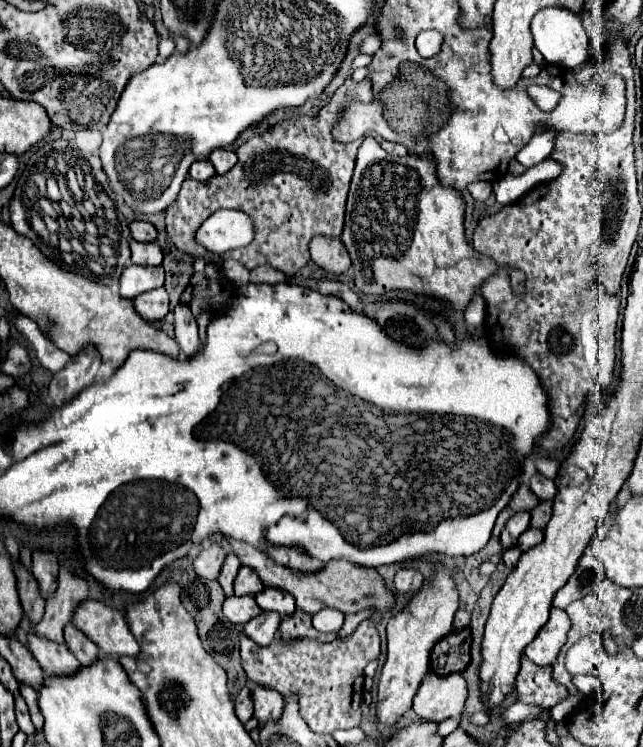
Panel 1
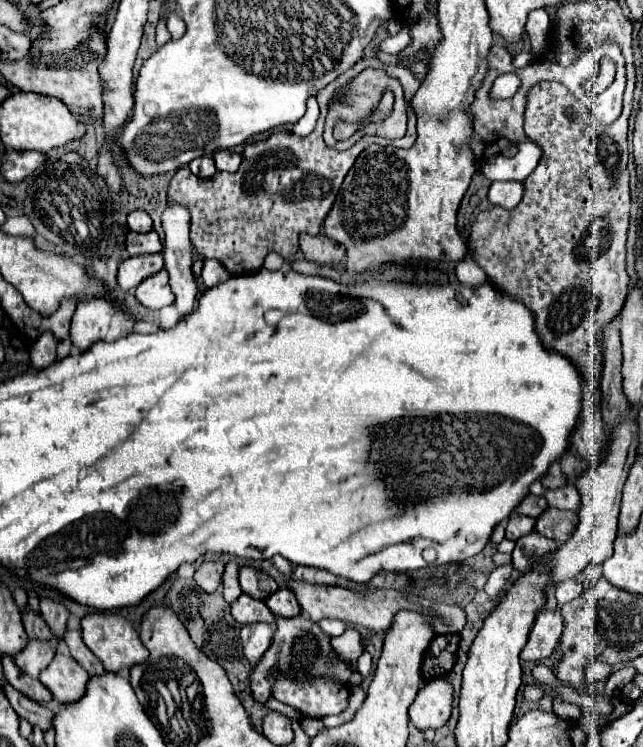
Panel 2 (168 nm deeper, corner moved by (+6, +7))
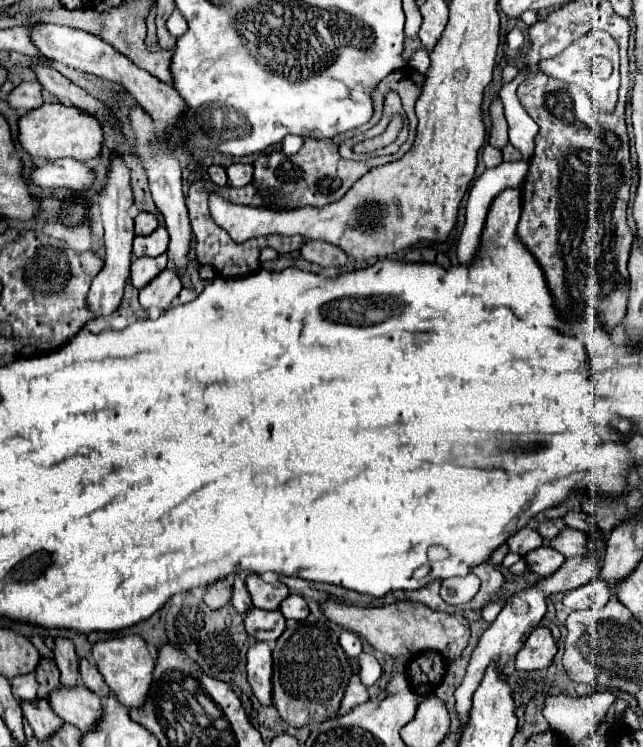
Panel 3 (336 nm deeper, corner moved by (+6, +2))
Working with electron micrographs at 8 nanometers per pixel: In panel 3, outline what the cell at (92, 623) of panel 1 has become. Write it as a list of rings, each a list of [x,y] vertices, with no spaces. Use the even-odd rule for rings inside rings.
[[[123,636],[123,638],[113,638],[113,640],[101,640],[93,646],[93,658],[97,662],[99,672],[103,674],[107,686],[115,692],[117,700],[127,706],[127,708],[143,708],[151,682],[153,682],[153,668],[155,662],[149,656],[147,644],[141,636]]]

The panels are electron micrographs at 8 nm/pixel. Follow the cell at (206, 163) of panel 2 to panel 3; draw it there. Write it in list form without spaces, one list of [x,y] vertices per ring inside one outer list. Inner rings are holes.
[[[213,164],[213,166],[209,166],[207,174],[209,174],[209,178],[211,178],[213,184],[217,184],[217,186],[225,186],[227,184],[227,174],[225,174],[225,168],[223,166]]]

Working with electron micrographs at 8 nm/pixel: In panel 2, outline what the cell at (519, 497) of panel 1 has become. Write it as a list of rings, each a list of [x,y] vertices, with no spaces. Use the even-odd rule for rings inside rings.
[[[525,495],[523,501],[517,505],[517,513],[527,515],[527,517],[537,517],[541,511],[547,509],[547,501],[543,497],[535,497],[535,495]]]

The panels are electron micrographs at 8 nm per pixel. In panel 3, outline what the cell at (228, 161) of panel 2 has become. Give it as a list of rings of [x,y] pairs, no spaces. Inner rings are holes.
[[[233,164],[227,168],[229,184],[235,188],[247,186],[253,180],[253,166],[251,164]]]

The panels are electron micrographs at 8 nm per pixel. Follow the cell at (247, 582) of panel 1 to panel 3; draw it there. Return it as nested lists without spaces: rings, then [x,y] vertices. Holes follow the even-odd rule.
[[[259,574],[247,576],[247,588],[253,598],[255,608],[263,610],[279,610],[281,602],[289,596],[289,588],[283,582],[265,582]]]

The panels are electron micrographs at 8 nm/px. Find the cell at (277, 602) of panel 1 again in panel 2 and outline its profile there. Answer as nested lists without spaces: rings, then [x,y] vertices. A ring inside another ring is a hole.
[[[277,589],[265,599],[265,605],[279,617],[295,617],[301,611],[295,595],[289,589]]]

